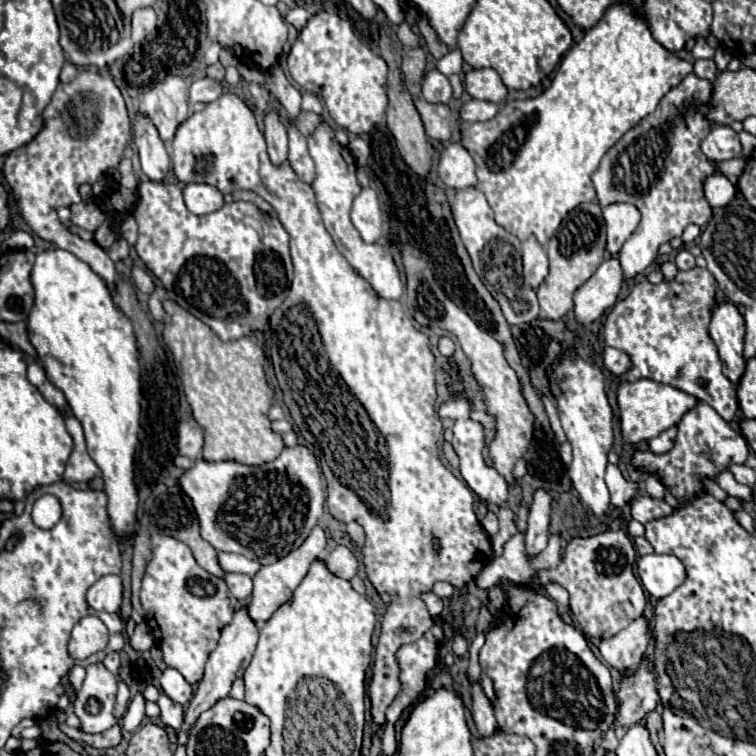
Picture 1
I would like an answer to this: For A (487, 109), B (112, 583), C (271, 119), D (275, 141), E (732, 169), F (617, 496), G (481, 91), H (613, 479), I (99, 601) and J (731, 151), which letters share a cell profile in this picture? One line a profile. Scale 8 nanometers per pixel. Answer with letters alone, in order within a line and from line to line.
A
B I
C D
E
F H
G
J

